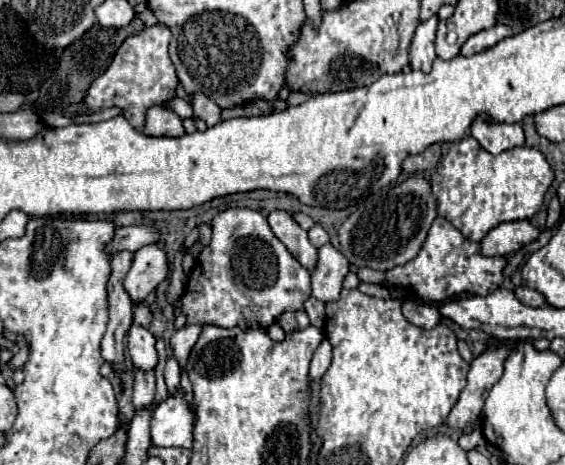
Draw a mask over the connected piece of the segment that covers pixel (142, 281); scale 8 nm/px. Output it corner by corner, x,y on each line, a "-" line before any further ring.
145,245
135,253
123,287
129,297
135,299
133,303
137,303
137,299
145,299
167,277
167,273
169,265
165,253
157,245

